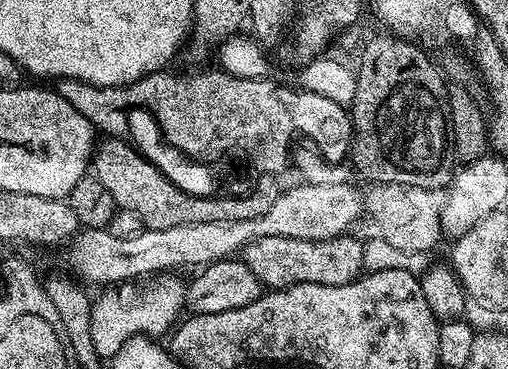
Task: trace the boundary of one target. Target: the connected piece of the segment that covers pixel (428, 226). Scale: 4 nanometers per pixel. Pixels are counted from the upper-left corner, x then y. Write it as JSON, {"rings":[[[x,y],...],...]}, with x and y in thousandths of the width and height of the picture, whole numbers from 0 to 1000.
{"rings":[[[732,493],[726,509],[719,507],[715,526],[715,558],[717,575],[728,583],[736,610],[742,615],[740,629],[744,640],[750,640],[758,653],[772,661],[772,667],[789,675],[789,680],[813,686],[813,683],[846,683],[850,672],[858,664],[864,642],[870,645],[870,610],[866,604],[868,572],[876,561],[876,550],[882,547],[882,509],[852,512],[852,509],[833,509],[833,507],[813,507],[809,499],[766,499],[762,493]]]}

